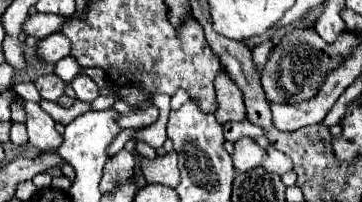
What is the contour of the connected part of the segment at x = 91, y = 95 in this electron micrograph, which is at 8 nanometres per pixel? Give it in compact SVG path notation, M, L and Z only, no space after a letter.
M78 75L72 79L72 89L76 91L76 99L80 101L94 101L100 95L98 85L94 83L94 79L90 79L88 75Z

